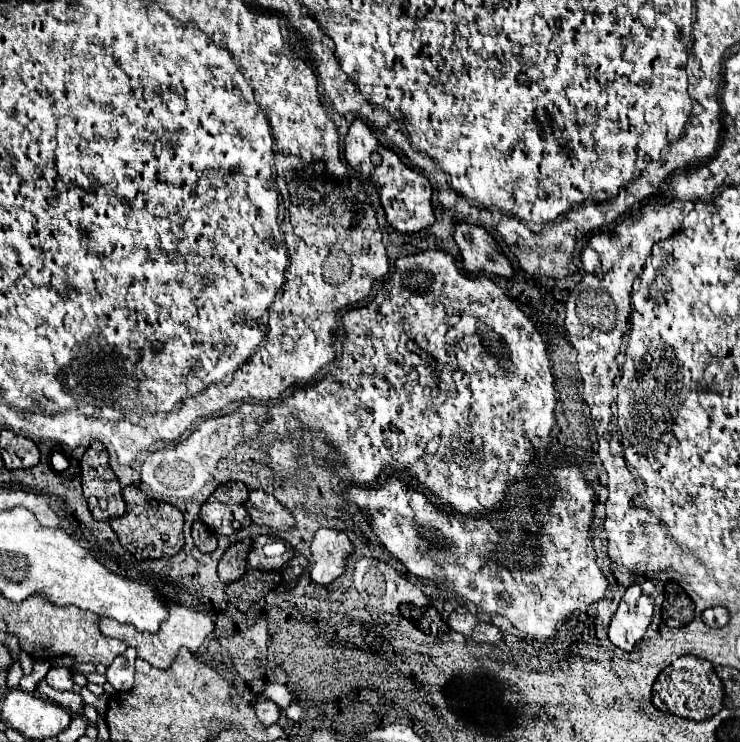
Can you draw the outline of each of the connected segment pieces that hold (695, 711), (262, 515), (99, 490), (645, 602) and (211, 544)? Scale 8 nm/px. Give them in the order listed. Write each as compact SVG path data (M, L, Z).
M682 656L660 672L652 690L652 704L662 710L688 720L708 720L720 712L724 698L724 688L720 678L714 674L714 668L708 660L696 656Z
M262 490L250 492L250 498L246 502L246 512L258 526L270 526L278 530L290 530L296 526L296 520L290 514L290 510L284 504L280 504L274 496Z
M92 442L80 458L82 486L88 508L96 520L110 520L124 514L122 488L108 464L108 452L100 442Z
M650 580L636 582L626 590L608 626L608 638L614 646L626 652L634 648L634 644L644 636L646 628L650 626L656 596L658 590Z
M196 520L192 524L192 538L200 552L214 552L216 550L216 534L204 526L202 520Z

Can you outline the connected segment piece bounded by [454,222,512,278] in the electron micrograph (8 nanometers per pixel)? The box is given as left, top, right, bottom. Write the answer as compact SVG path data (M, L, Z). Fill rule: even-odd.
M466 222L456 224L454 240L460 248L466 270L492 272L504 278L512 278L512 266L508 258L496 250L496 242L486 228Z

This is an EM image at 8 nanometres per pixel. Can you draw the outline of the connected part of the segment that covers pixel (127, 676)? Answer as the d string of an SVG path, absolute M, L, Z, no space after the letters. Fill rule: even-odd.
M128 648L124 654L120 654L106 672L108 682L114 686L114 690L124 692L130 690L134 684L134 660L136 660L136 650Z

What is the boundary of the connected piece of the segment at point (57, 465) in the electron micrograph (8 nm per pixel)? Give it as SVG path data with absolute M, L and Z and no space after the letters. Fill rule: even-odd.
M54 451L50 457L50 464L57 472L66 470L69 466L69 459L62 451Z

